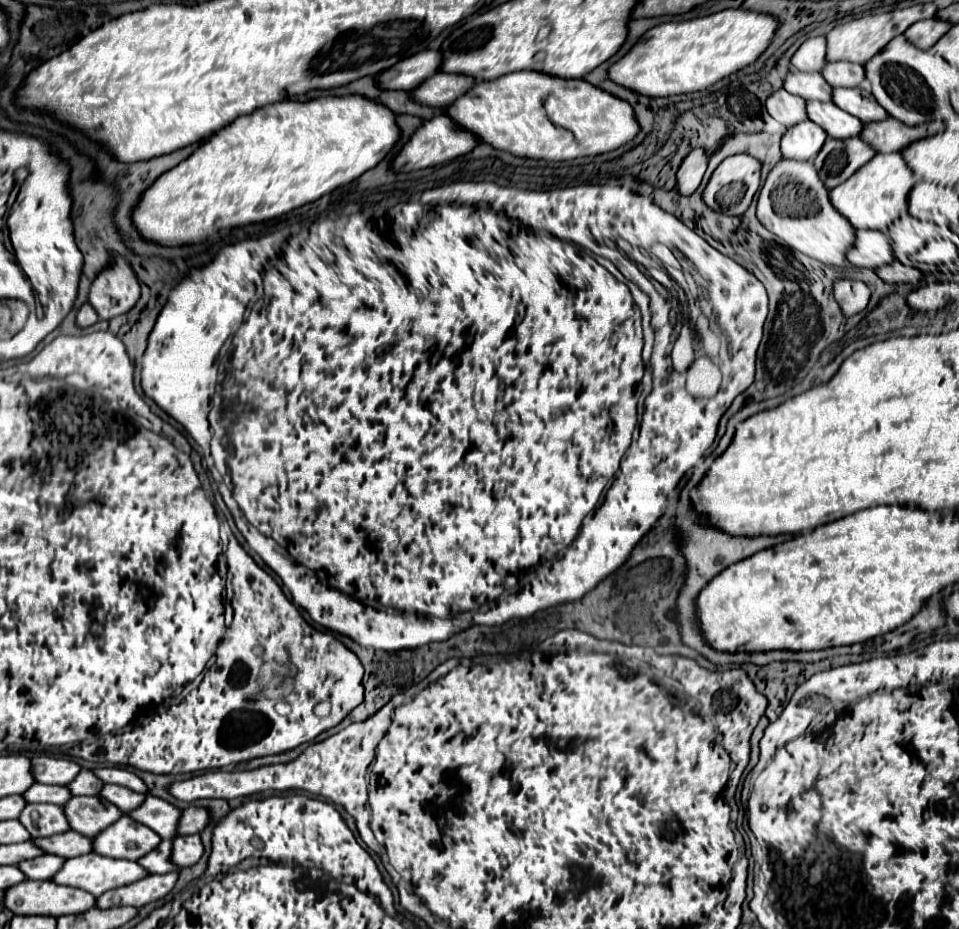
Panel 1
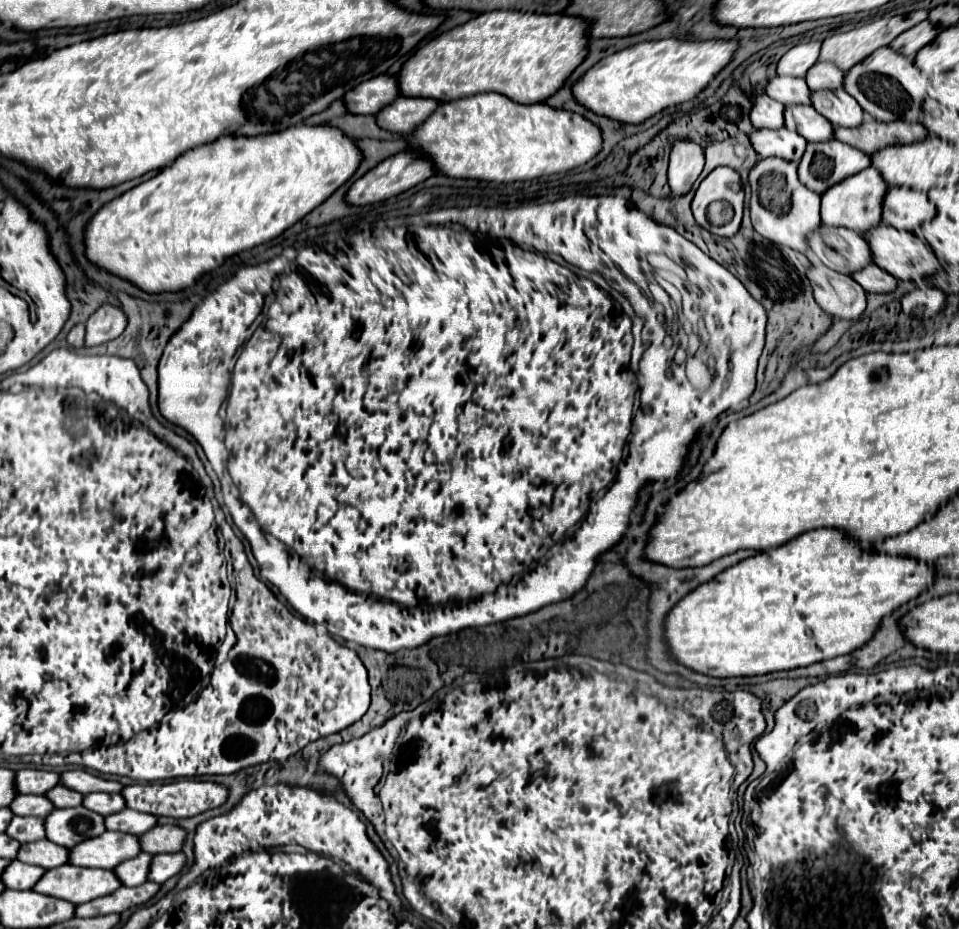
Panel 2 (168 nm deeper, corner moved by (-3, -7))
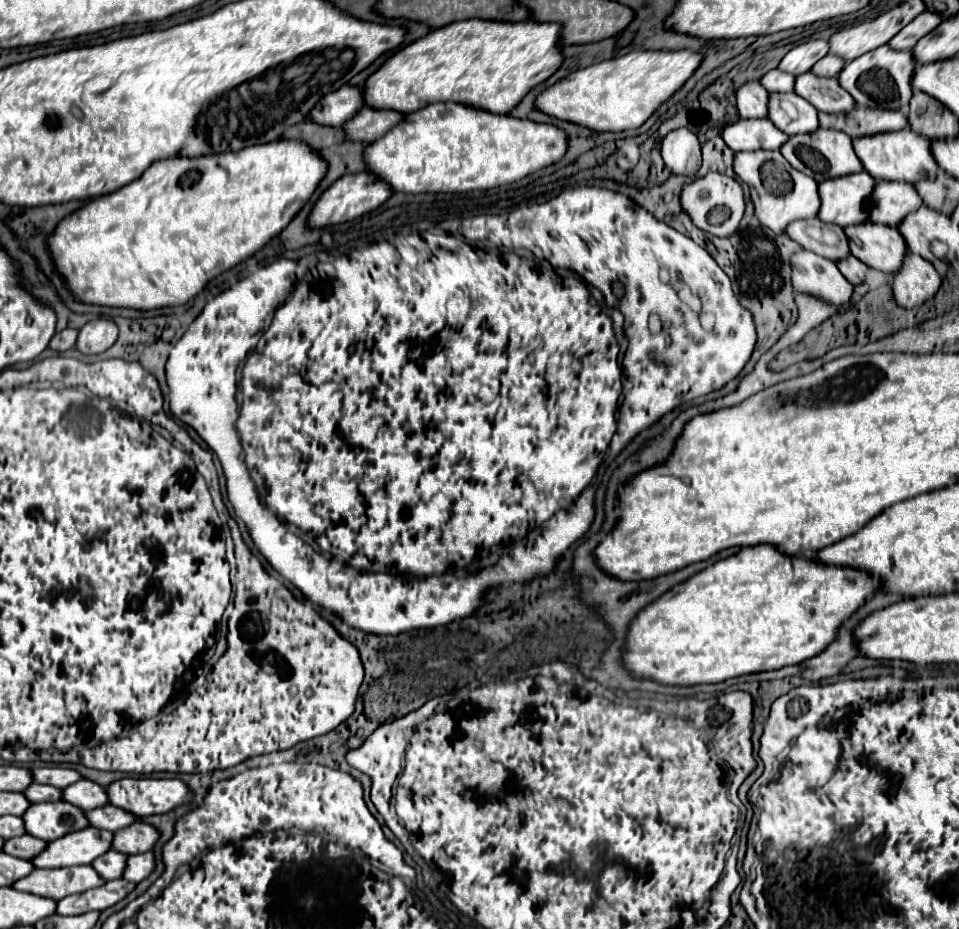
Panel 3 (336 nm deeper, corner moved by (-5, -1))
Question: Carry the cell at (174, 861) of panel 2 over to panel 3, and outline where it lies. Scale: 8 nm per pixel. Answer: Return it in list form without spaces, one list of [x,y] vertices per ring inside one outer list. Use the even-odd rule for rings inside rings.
[[[142,853],[142,855],[130,855],[128,865],[126,865],[126,875],[124,879],[140,883],[142,879],[146,879],[148,875],[152,875],[156,869],[156,861],[154,861],[154,853]]]

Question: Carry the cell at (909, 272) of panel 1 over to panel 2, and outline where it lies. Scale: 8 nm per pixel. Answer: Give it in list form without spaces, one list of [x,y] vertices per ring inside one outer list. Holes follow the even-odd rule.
[[[866,265],[866,269],[860,269],[860,273],[852,273],[852,279],[868,293],[886,293],[896,289],[896,279],[876,265]]]

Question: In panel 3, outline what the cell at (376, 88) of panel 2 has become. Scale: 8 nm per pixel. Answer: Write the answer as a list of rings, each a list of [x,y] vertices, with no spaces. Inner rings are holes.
[[[346,85],[346,87],[340,87],[338,91],[322,97],[322,103],[318,103],[318,107],[314,107],[314,111],[310,111],[310,119],[320,125],[342,127],[364,105],[366,105],[364,87]]]

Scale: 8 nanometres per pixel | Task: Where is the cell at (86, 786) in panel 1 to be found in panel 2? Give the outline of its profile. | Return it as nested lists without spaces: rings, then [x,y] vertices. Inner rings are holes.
[[[56,785],[56,789],[50,789],[44,797],[48,797],[54,807],[76,807],[82,803],[82,795],[64,785]]]

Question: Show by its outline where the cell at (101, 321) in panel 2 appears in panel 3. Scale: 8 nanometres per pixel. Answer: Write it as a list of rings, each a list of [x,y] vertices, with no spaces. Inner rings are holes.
[[[94,319],[94,321],[88,321],[80,329],[76,347],[84,355],[96,355],[96,353],[102,353],[108,347],[112,347],[116,337],[118,337],[118,327],[116,327],[114,321],[110,321],[110,319]]]

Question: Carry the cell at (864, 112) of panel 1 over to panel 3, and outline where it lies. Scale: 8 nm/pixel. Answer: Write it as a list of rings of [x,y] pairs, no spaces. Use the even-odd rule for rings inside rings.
[[[802,73],[796,77],[796,93],[822,113],[844,115],[856,105],[852,95],[844,91],[836,79],[824,79],[810,73]]]

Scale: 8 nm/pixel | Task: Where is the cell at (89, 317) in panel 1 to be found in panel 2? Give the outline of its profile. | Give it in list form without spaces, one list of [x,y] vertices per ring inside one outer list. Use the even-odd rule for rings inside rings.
[[[80,323],[80,325],[72,327],[72,331],[68,333],[66,341],[68,341],[68,345],[72,345],[72,347],[84,347],[84,325]]]

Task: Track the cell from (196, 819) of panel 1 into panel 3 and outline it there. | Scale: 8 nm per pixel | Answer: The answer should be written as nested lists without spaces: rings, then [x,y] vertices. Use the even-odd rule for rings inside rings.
[[[136,821],[114,835],[114,847],[122,853],[136,855],[136,853],[152,851],[158,839],[160,839],[160,831],[154,825]]]

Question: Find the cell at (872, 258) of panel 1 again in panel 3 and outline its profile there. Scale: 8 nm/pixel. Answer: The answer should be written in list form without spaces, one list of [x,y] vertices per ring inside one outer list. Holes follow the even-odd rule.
[[[816,217],[804,219],[804,221],[794,221],[786,229],[786,235],[790,239],[794,239],[796,243],[800,243],[804,249],[814,251],[832,261],[840,261],[840,259],[852,255],[844,229],[840,225],[824,223]]]

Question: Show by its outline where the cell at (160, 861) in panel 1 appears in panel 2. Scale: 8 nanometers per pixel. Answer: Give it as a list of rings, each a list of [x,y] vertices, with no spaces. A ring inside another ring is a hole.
[[[140,853],[140,857],[132,857],[132,861],[124,861],[112,869],[120,881],[124,881],[124,887],[138,887],[146,883],[148,869],[150,869],[150,853]]]

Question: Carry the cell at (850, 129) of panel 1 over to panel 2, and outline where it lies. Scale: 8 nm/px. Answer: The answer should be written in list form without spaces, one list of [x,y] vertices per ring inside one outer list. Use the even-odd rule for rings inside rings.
[[[786,105],[784,127],[796,131],[806,141],[828,141],[834,135],[834,127],[812,105]]]

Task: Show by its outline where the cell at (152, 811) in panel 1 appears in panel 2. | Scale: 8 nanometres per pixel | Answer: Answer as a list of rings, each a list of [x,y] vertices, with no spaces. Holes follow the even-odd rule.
[[[122,809],[118,813],[108,815],[104,819],[104,825],[106,825],[106,831],[124,831],[130,835],[140,835],[156,825],[156,817],[152,817],[150,813]]]

